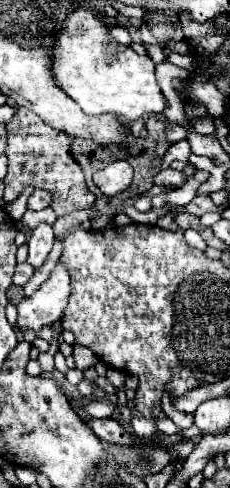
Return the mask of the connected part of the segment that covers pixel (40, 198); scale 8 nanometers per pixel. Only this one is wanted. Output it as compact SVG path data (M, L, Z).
M36 188L32 192L32 196L28 198L28 210L44 210L50 206L50 200L52 200L52 196L48 192Z

